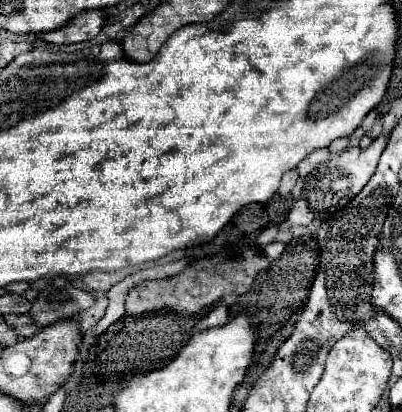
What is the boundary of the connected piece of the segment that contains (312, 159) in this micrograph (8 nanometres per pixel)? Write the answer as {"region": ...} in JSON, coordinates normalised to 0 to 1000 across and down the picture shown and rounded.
{"region":[[[796,362],[796,367],[781,367],[781,371],[771,371],[736,410],[741,410],[741,425],[746,430],[761,430],[776,410],[786,410],[791,400],[801,400],[801,391],[816,391],[816,381],[821,381],[821,367],[816,362]]]}

